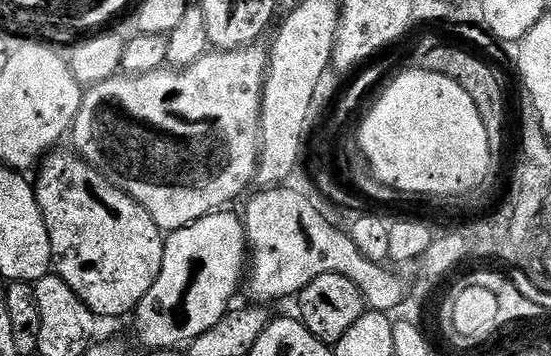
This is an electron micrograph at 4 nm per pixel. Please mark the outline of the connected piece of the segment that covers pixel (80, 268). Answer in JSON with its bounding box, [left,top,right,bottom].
[33,150,164,317]

